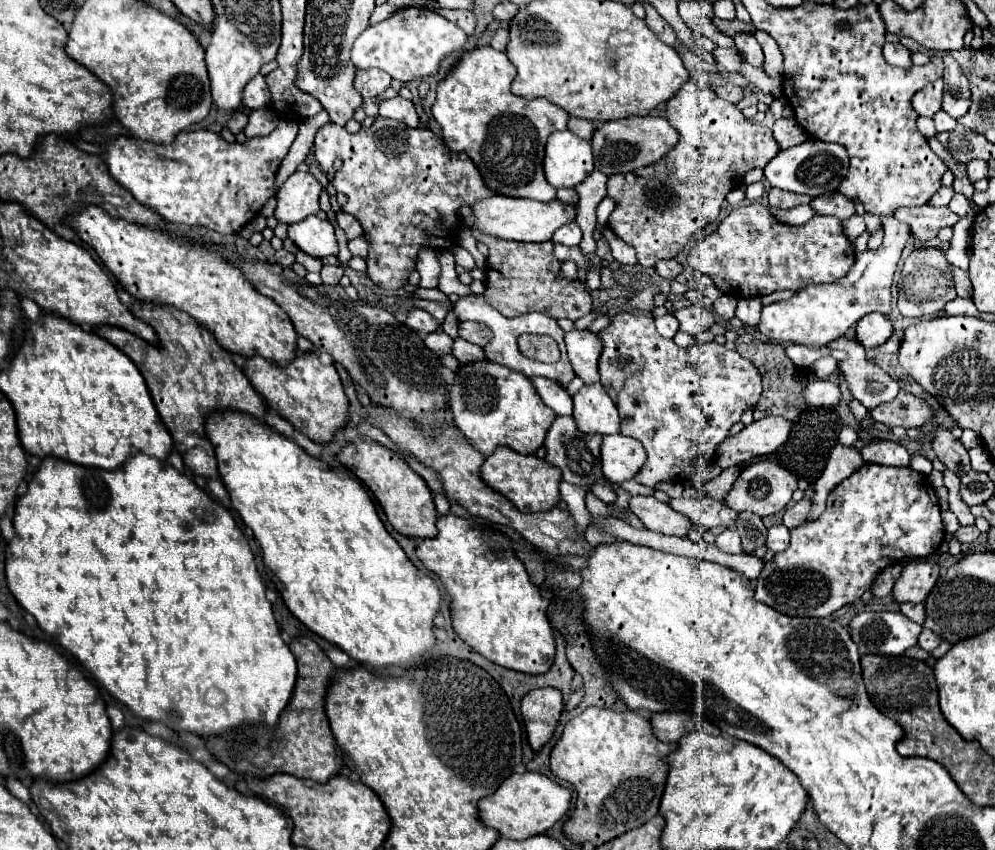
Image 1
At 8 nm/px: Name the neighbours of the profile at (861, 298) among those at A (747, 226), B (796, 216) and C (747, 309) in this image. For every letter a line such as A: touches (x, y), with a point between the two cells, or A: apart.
A: touches (830, 282)
B: apart
C: touches (759, 317)

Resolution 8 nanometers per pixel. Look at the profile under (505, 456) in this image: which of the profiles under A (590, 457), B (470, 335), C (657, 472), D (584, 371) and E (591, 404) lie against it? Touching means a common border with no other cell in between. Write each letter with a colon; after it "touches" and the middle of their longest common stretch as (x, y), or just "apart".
A: touches (554, 465)
B: apart
C: apart
D: apart
E: apart

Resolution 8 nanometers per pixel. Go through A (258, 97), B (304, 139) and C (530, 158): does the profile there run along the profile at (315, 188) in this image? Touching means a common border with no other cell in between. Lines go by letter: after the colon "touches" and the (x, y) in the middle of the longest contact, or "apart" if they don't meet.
A: apart
B: touches (286, 180)
C: apart

